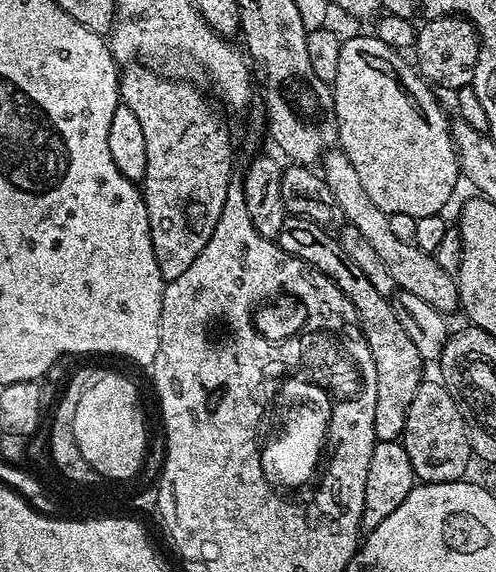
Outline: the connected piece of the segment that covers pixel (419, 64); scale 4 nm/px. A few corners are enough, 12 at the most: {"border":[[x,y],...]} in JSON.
{"border":[[465,16],[423,22],[419,74],[457,91],[474,82],[480,40]]}

